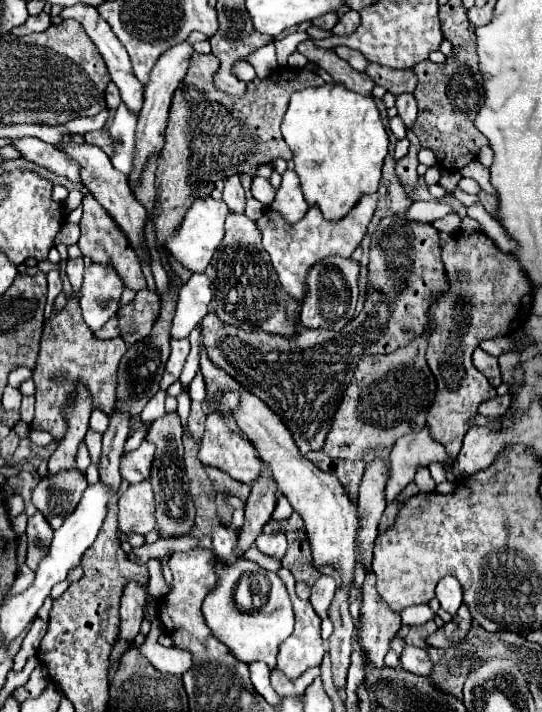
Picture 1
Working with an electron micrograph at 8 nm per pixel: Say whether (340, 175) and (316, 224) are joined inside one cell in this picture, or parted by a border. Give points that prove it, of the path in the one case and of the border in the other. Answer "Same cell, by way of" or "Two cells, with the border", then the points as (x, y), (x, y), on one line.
Two cells, with the border (310, 205), (317, 205), (321, 209), (323, 216), (327, 220), (338, 220), (344, 218), (355, 207), (355, 204), (357, 204), (362, 195), (376, 193)

